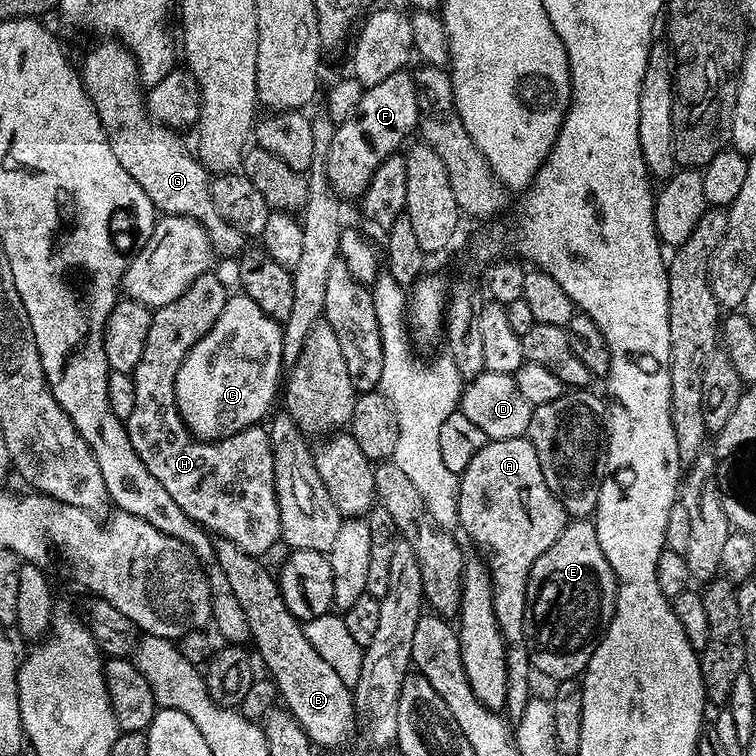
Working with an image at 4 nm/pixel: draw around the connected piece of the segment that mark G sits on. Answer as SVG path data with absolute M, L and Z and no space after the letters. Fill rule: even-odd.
M104 38L101 44L96 44L84 56L84 65L79 65L80 78L84 82L84 89L89 98L94 102L98 118L108 135L110 150L114 150L114 158L118 158L122 170L146 190L146 198L157 210L157 213L165 216L188 216L191 220L198 220L206 230L206 234L212 243L213 253L217 257L233 256L239 257L246 248L246 238L230 222L218 214L218 210L212 201L212 186L210 183L210 173L199 159L194 155L193 149L188 148L180 141L181 133L168 127L167 124L156 120L148 115L146 107L146 92L142 87L142 73L139 64L136 63L135 56L129 48L124 47L115 38Z

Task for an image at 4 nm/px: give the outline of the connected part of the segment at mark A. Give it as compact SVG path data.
M525 437L506 438L505 440L489 440L482 446L482 450L478 450L478 454L474 454L474 458L470 461L470 466L466 466L466 470L459 473L460 493L458 494L458 524L464 532L480 547L479 555L483 557L488 565L488 571L492 574L492 593L494 594L494 616L498 622L498 630L504 639L504 649L506 650L506 670L508 671L508 689L506 690L506 716L509 721L517 722L522 718L522 712L526 710L530 699L532 684L528 679L534 676L532 666L532 654L530 651L529 641L526 639L526 633L529 631L528 623L528 575L534 566L534 562L538 562L538 558L542 558L542 554L546 554L546 550L550 550L550 546L554 546L554 542L558 542L558 534L562 534L562 530L570 523L570 517L567 510L562 506L562 502L558 502L558 498L550 490L550 486L546 486L546 478L542 478L542 466L538 466L538 454L534 450L534 446Z

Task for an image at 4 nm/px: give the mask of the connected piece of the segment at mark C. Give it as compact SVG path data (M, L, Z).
M243 294L229 295L222 314L218 314L218 322L214 322L212 329L194 345L190 354L186 354L174 382L174 394L180 416L197 440L211 442L233 436L243 428L259 425L273 411L272 403L275 400L277 403L278 393L282 388L282 373L286 368L282 358L283 337L281 321L263 313L255 304L254 298Z

